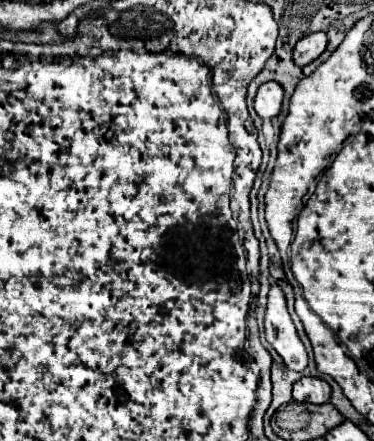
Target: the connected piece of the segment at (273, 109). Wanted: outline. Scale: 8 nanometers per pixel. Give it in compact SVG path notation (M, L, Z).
M267 81L259 87L255 95L255 111L261 119L271 119L279 115L283 101L283 89L275 81Z

